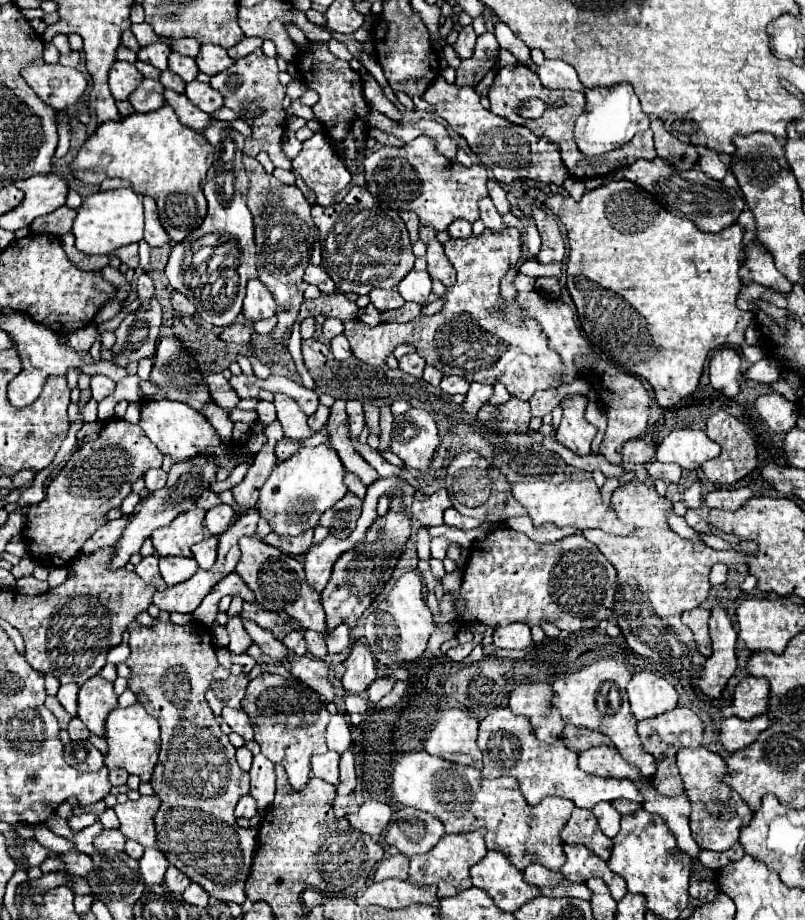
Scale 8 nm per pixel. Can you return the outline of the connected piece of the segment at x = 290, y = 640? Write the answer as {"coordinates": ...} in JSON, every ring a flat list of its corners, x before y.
{"coordinates":[[291,631,289,635,285,635,283,639,285,647,297,655,305,655,307,653,307,647,305,647,305,639,303,639,303,633,301,631]]}

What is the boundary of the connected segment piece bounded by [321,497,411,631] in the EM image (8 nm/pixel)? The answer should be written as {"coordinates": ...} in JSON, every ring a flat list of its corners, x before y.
{"coordinates":[[395,497,391,501,389,513,373,523,373,527,365,535,365,541,359,547,353,547,351,551,343,553,341,559,337,559,337,563,333,565,333,575,327,587,321,591,321,603,327,615,327,631,333,631,341,623,355,627,361,613,369,607,369,603,383,589,385,581,391,577,391,571,395,569,409,535,411,535,411,521,403,513,403,503]]}

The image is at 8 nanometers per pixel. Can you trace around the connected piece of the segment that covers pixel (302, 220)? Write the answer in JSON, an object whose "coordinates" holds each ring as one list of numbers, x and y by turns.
{"coordinates":[[243,155,243,165,249,175,249,195,247,203,255,217,255,243,257,243,257,271,259,279,269,287,277,303,277,325,269,335,269,345,273,351,285,349,285,339,291,335,293,325,299,317,299,307,303,303,303,293,307,283,303,281,303,271,309,265,313,247,313,219,311,207,303,193,295,185,283,185,273,175,265,173,255,157]]}

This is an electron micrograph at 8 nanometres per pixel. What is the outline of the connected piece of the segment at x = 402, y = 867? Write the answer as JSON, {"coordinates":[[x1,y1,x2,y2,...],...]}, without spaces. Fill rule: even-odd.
{"coordinates":[[397,851,397,853,391,853,387,859,383,859,383,861,377,865,375,881,383,881,383,879,389,879,389,877,407,879,407,869,409,869,409,859,407,859,407,855,401,855,399,851]]}

